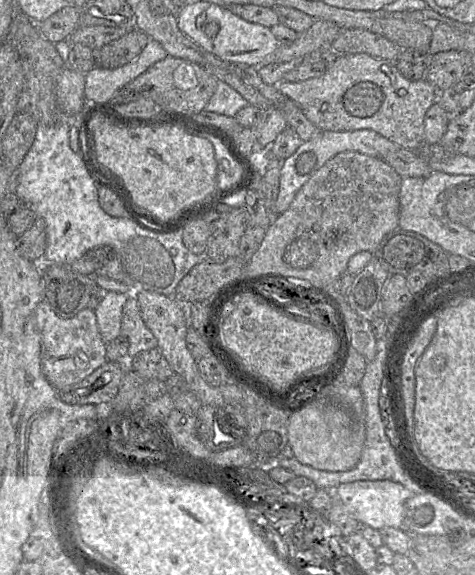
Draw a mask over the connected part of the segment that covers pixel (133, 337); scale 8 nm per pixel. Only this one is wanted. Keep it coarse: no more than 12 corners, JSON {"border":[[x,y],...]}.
{"border":[[135,295],[123,308],[121,336],[127,359],[158,347],[142,319]]}

